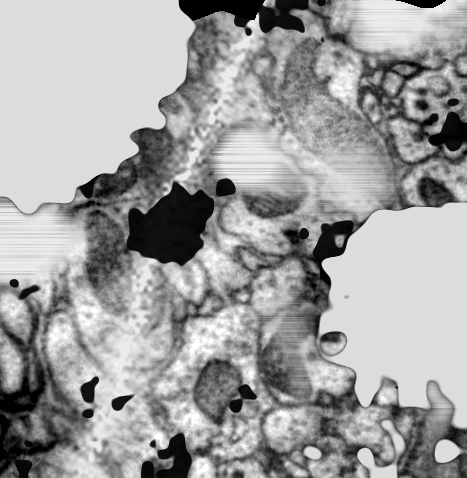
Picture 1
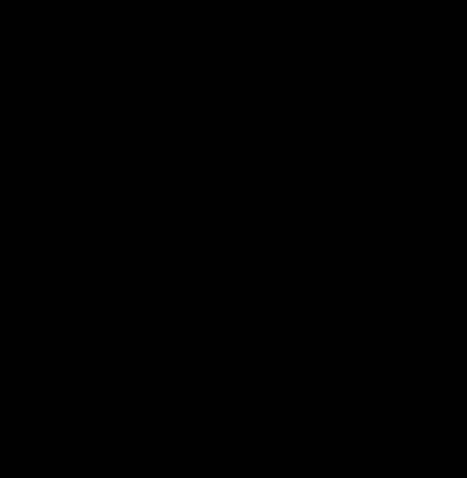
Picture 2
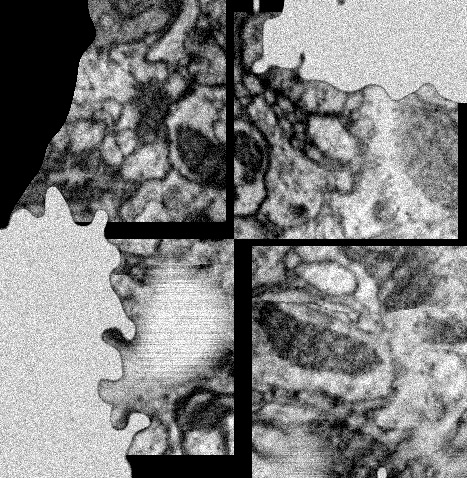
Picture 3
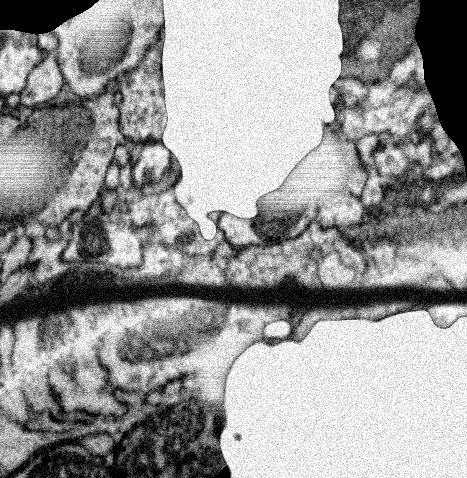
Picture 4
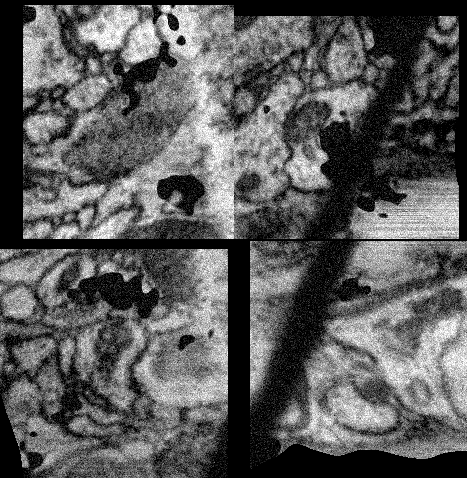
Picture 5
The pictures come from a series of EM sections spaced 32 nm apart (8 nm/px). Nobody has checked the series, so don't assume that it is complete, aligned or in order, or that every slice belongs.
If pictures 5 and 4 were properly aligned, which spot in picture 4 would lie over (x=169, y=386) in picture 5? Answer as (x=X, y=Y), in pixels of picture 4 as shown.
(x=128, y=372)

